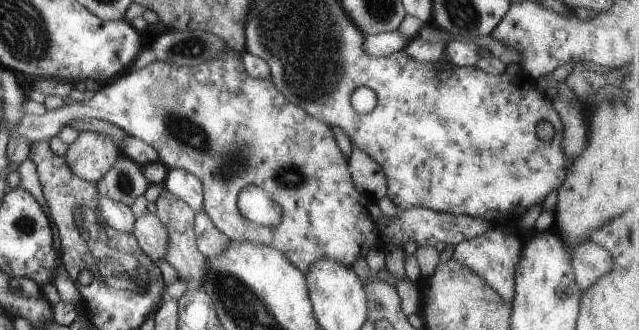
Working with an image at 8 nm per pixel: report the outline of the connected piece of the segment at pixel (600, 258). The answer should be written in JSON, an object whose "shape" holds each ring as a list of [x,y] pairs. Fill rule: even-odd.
{"shape":[[[591,240],[584,241],[572,249],[571,263],[576,285],[580,287],[580,291],[586,291],[600,277],[604,277],[614,269],[610,253]]]}

